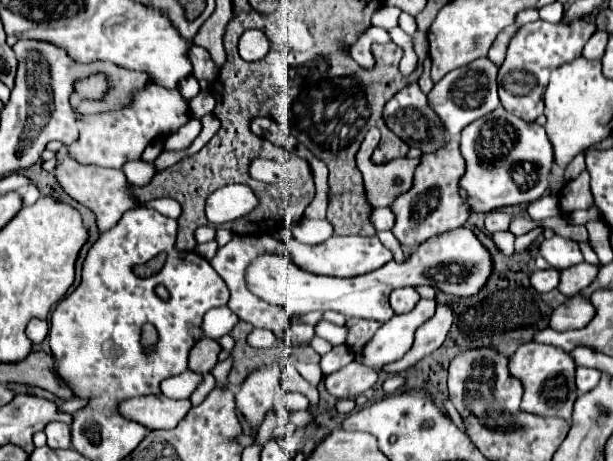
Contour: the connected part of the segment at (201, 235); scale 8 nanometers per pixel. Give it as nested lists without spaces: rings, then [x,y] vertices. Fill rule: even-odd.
[[[201,226],[195,231],[195,241],[198,244],[215,239],[216,229],[211,226]]]

